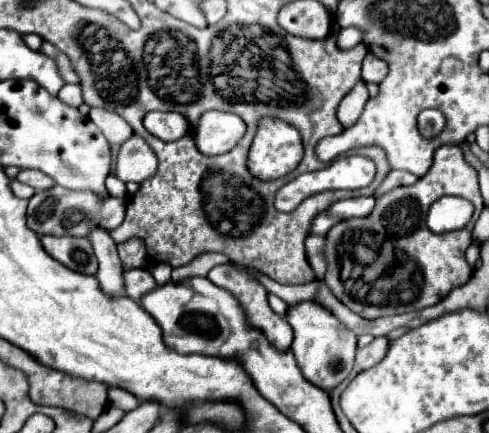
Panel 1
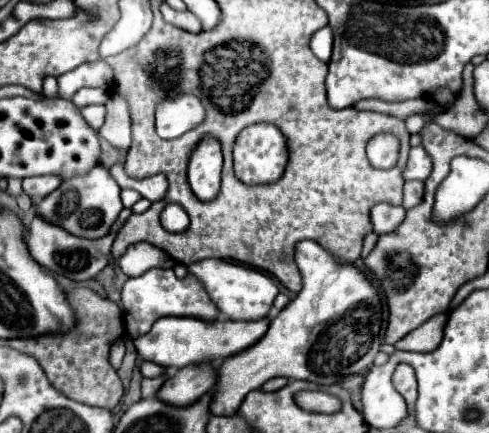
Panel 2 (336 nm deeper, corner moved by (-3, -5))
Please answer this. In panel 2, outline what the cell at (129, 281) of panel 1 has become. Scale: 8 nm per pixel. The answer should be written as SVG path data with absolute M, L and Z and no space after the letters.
M154 267L138 277L130 277L122 289L122 303L126 331L132 339L146 335L146 331L150 331L154 321L164 315L180 315L180 317L192 315L204 321L214 321L218 317L218 307L210 301L204 287L192 275L186 275L186 279L176 279L172 269L162 267Z

